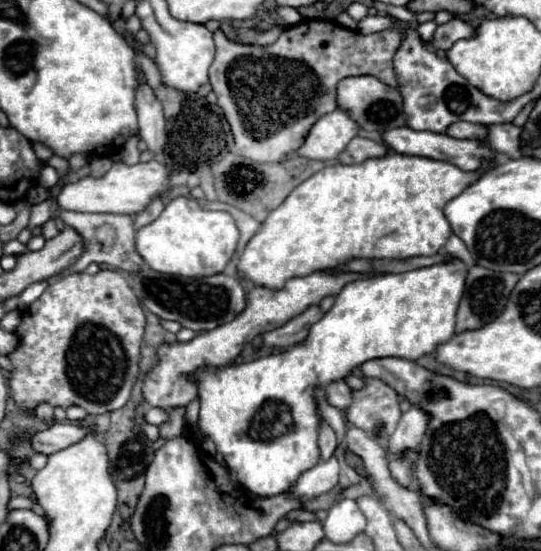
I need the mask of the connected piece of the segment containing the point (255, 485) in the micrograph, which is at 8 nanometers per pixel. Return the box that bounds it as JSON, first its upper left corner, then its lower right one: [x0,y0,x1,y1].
[196,260,466,496]

